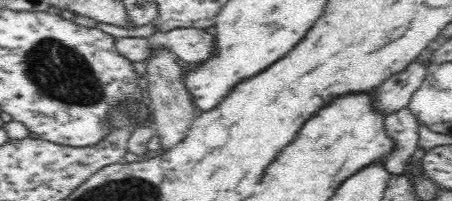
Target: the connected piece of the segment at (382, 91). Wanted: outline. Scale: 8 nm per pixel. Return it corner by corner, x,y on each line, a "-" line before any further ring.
413,62
405,70
391,74
369,92
370,107
385,114
403,109
412,91
430,69
422,63

